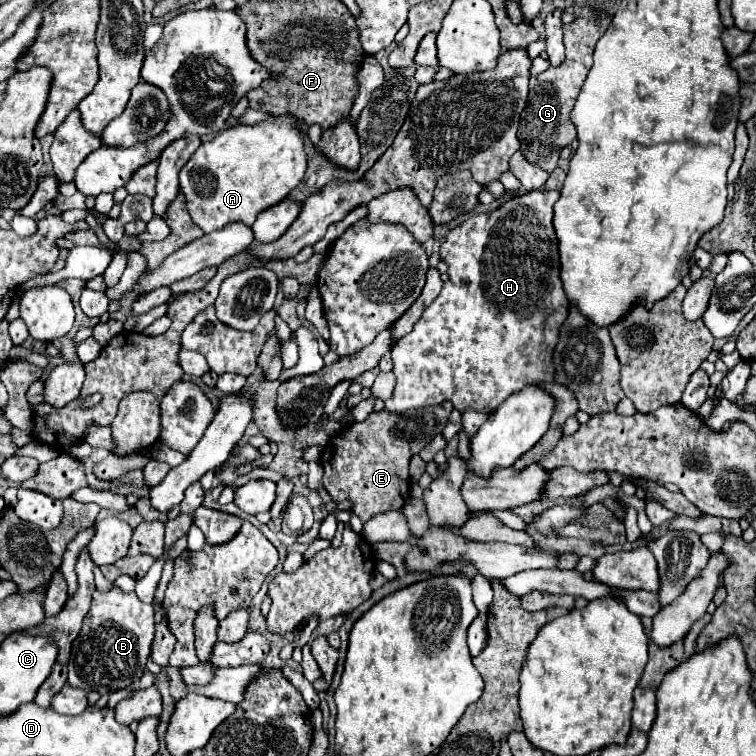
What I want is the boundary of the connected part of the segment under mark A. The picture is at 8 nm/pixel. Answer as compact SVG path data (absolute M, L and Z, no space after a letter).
M285 113L257 125L233 125L211 141L201 143L179 173L179 187L185 193L193 223L205 233L223 229L231 221L253 225L261 211L281 203L307 171L307 153L299 125L299 119Z

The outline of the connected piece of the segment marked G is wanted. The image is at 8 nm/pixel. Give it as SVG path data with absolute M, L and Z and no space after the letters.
M579 17L573 23L563 25L563 43L567 51L565 61L529 79L529 99L527 99L527 109L523 109L521 113L517 139L521 143L521 153L525 155L525 159L547 173L553 173L557 169L561 149L567 147L571 141L575 141L575 125L569 115L579 95L579 89L591 69L593 47L597 39L607 31L609 23L611 23L609 19L589 21Z

